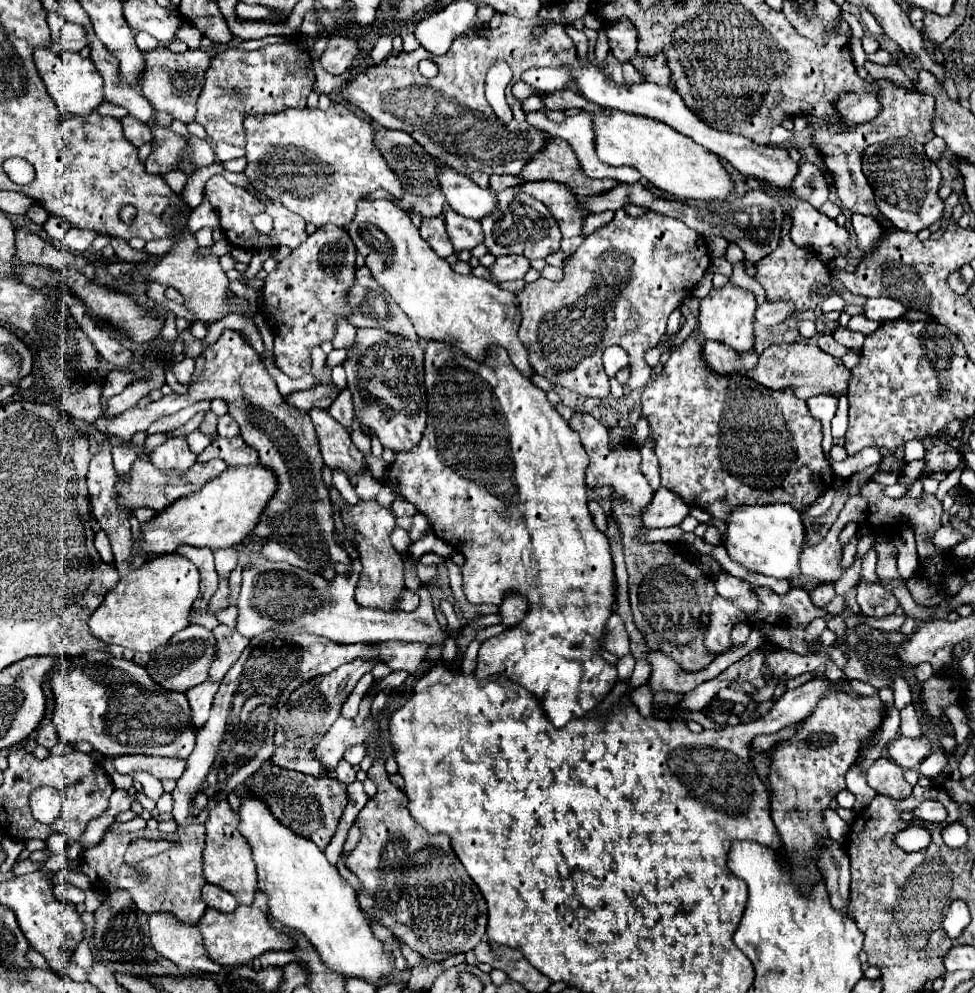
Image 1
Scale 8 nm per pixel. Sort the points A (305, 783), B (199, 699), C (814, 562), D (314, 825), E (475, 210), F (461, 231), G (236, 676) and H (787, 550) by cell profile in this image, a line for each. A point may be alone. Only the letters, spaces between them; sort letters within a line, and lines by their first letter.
A D
B
C
E
F
G
H

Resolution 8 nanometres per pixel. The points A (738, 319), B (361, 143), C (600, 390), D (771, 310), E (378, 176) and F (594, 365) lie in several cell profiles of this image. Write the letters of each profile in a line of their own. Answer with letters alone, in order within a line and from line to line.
A
B E
C F
D

